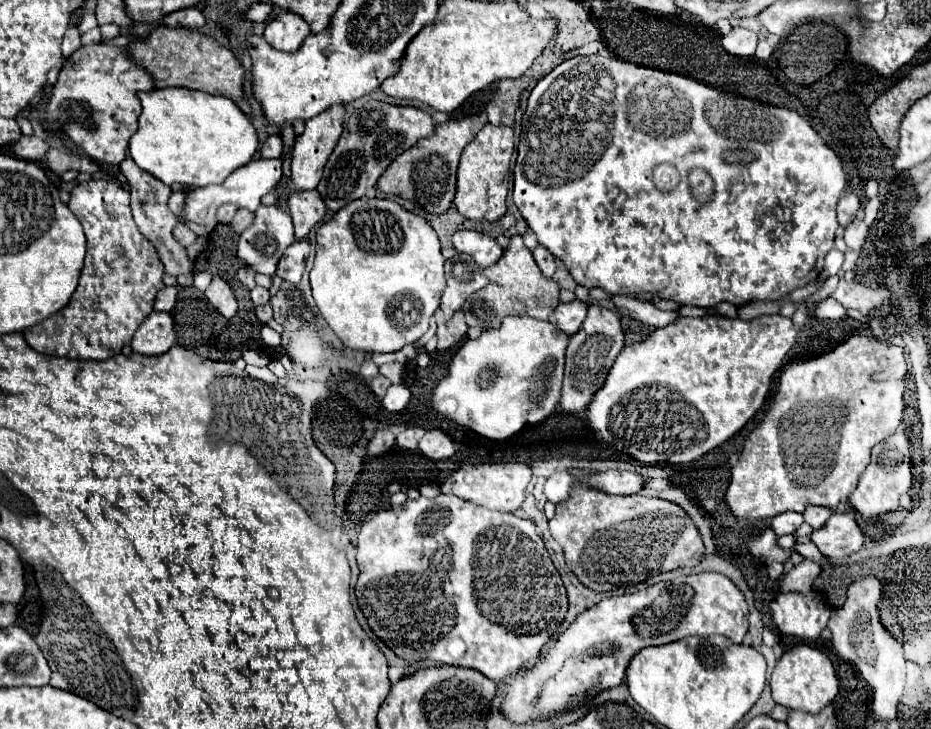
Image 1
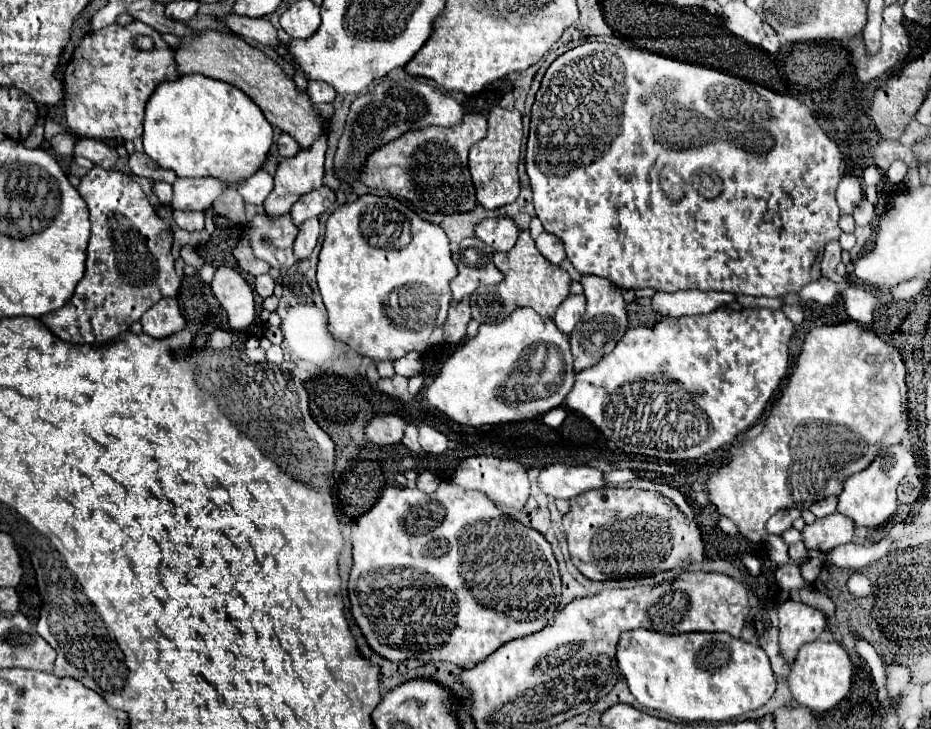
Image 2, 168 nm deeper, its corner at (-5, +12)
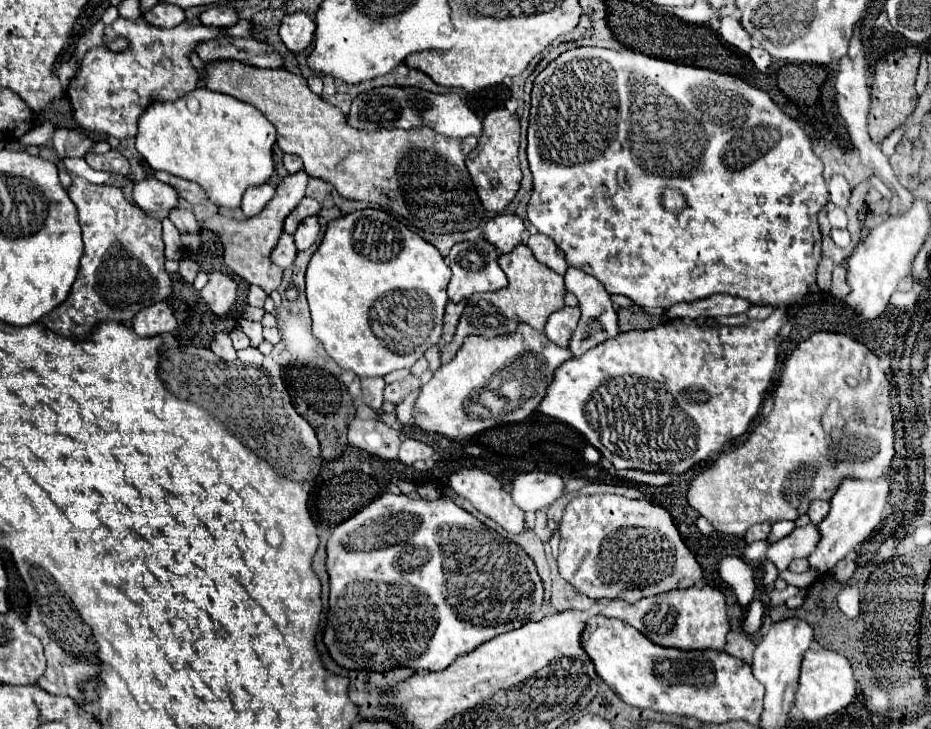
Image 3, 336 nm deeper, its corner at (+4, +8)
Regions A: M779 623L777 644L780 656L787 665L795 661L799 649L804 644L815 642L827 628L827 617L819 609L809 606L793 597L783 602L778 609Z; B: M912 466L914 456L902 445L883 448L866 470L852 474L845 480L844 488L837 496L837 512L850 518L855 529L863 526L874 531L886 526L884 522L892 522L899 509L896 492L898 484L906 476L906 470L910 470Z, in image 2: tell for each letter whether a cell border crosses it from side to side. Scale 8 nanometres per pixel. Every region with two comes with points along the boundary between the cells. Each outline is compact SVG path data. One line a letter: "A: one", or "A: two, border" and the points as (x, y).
A: one
B: one

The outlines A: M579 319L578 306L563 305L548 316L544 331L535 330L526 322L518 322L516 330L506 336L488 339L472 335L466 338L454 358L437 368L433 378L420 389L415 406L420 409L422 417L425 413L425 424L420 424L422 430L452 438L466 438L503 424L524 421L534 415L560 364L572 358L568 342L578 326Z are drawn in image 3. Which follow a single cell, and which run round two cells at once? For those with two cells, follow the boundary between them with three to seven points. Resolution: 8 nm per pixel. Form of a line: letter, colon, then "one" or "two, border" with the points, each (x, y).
A: two, border (544, 331), (553, 342), (567, 347)

